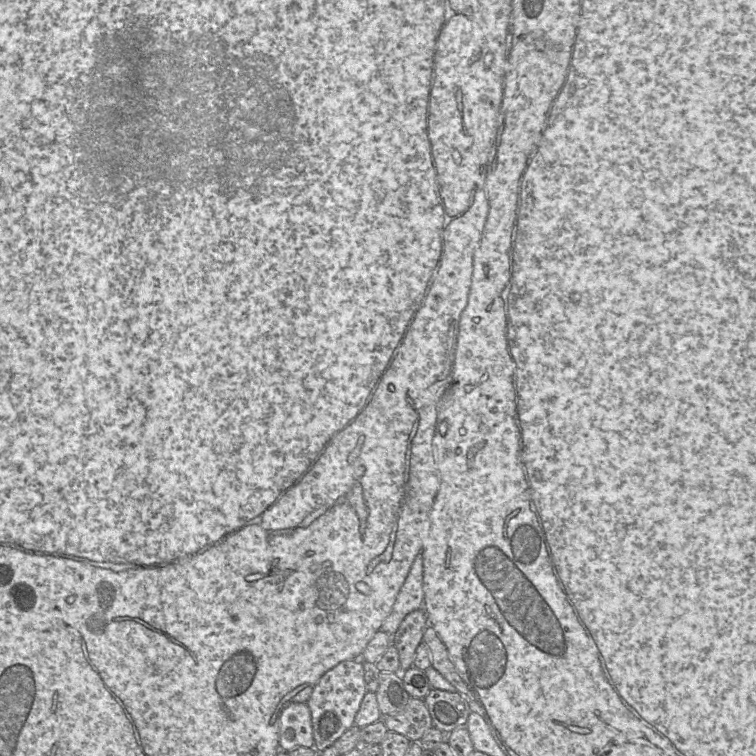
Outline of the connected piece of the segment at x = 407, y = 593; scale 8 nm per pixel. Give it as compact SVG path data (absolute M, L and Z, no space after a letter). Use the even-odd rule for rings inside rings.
M416 555L409 573L392 606L392 610L383 622L380 630L394 635L401 622L410 612L423 608L423 555Z

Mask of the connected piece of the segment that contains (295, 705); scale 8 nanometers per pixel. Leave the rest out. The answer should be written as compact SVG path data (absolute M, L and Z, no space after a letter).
M291 702L282 710L279 744L286 752L298 747L314 747L311 713L305 702Z

